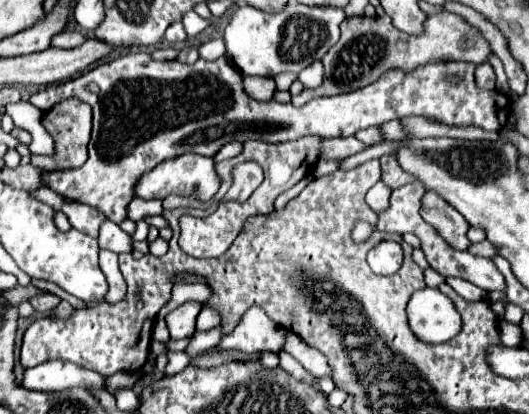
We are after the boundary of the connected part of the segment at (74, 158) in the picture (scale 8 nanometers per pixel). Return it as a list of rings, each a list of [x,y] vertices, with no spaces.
[[[69,98],[67,102],[59,102],[49,112],[43,114],[43,126],[55,140],[55,156],[31,156],[33,166],[43,166],[45,170],[65,170],[65,168],[79,168],[87,160],[87,144],[91,136],[91,106],[85,102],[79,102],[77,98]]]

